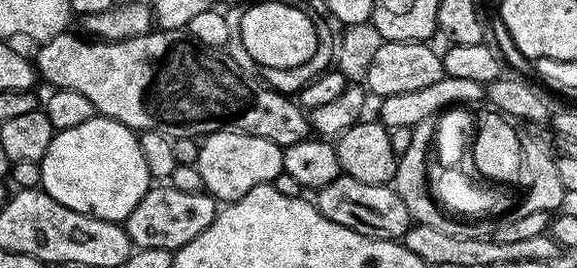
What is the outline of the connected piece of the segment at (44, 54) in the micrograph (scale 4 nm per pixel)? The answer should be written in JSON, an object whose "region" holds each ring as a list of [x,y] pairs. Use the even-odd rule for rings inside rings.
{"region":[[[156,28],[147,34],[138,35],[135,38],[127,38],[124,41],[89,40],[87,37],[81,36],[82,38],[79,38],[78,35],[72,33],[73,32],[53,34],[50,41],[39,43],[37,50],[40,51],[34,54],[36,73],[43,81],[45,78],[45,80],[49,82],[49,87],[57,90],[82,92],[82,96],[86,96],[86,100],[90,100],[90,104],[94,104],[97,115],[105,118],[113,118],[115,122],[120,122],[123,126],[128,126],[130,129],[137,132],[156,130],[159,134],[166,134],[171,139],[199,139],[201,136],[207,136],[214,132],[242,132],[250,136],[262,136],[266,140],[270,140],[283,148],[290,144],[298,144],[309,137],[310,118],[299,101],[293,100],[287,94],[279,94],[277,90],[273,90],[271,86],[265,84],[263,81],[257,80],[257,82],[255,82],[255,77],[237,66],[227,52],[224,50],[215,50],[206,44],[198,44],[198,40],[191,38],[184,30],[164,30]]]}

